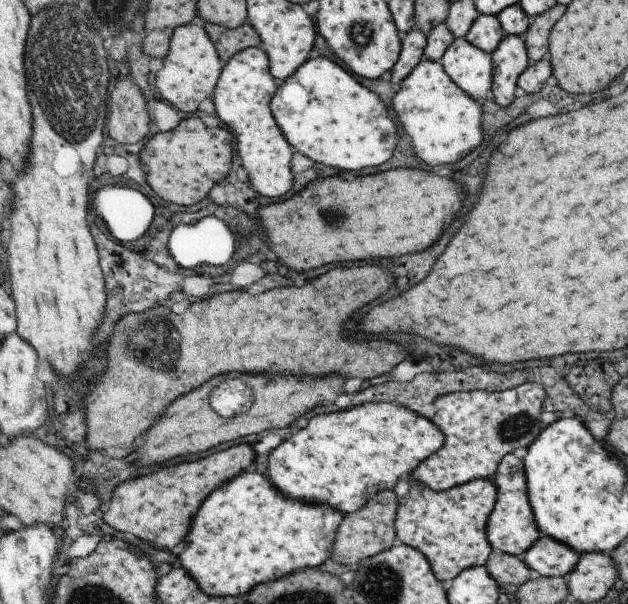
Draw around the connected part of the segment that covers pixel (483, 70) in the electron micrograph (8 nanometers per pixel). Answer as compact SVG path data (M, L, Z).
M464 37L454 38L438 61L453 84L469 97L478 100L491 89L491 53L476 48Z

